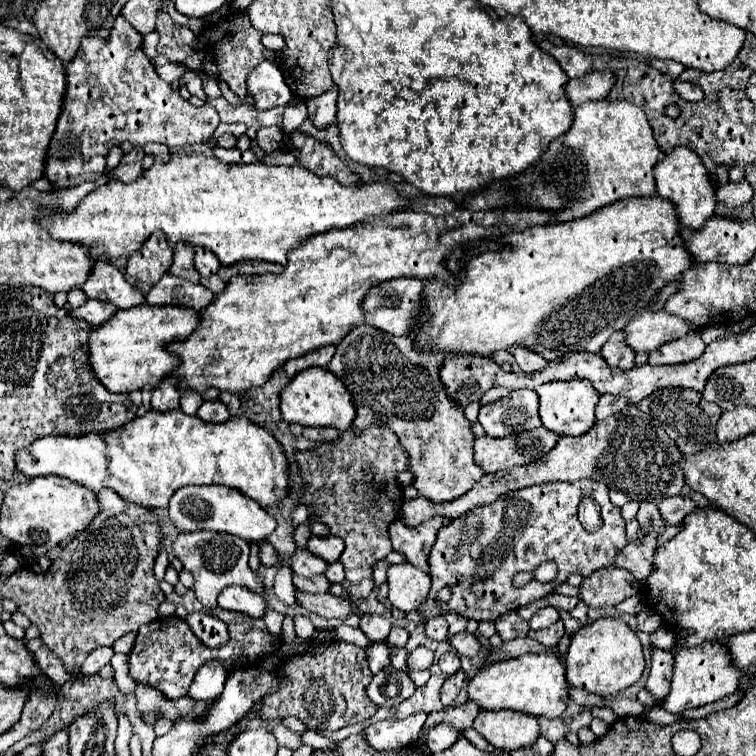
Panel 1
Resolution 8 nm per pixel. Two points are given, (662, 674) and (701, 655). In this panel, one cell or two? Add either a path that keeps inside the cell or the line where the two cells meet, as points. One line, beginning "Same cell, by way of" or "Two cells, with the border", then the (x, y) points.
Two cells, with the border (662, 700), (662, 698), (665, 698), (670, 693), (671, 690), (674, 671), (674, 650)

